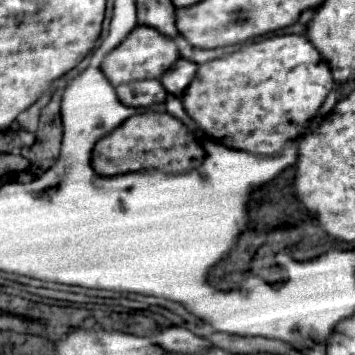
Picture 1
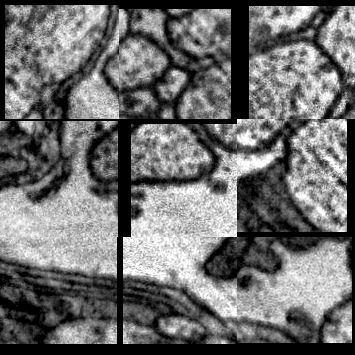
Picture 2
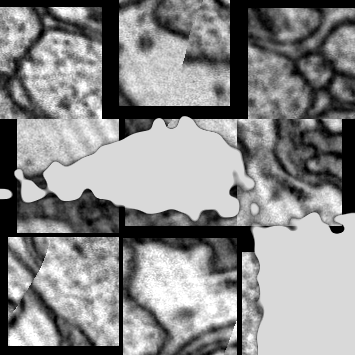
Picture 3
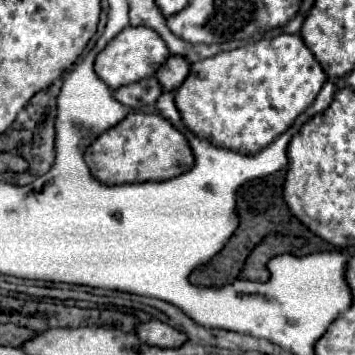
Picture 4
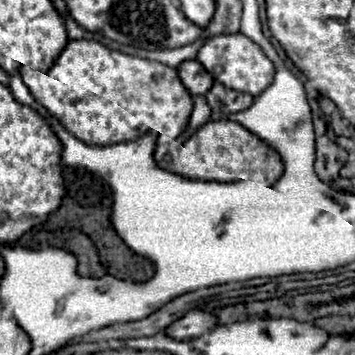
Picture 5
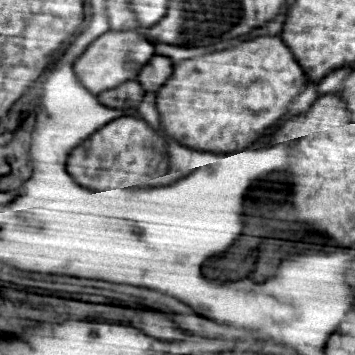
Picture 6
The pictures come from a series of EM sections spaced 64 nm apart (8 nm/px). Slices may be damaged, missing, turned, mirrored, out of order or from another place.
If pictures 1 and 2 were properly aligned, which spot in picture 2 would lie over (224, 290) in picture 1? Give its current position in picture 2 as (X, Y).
(228, 278)

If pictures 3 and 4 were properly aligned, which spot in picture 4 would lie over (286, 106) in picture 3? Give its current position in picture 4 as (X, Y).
(204, 110)

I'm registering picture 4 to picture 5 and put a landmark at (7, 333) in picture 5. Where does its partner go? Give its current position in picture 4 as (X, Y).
(335, 339)

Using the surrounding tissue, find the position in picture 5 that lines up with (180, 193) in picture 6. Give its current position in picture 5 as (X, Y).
(177, 190)

